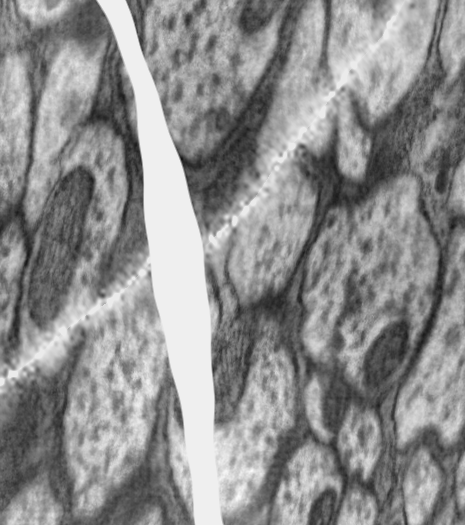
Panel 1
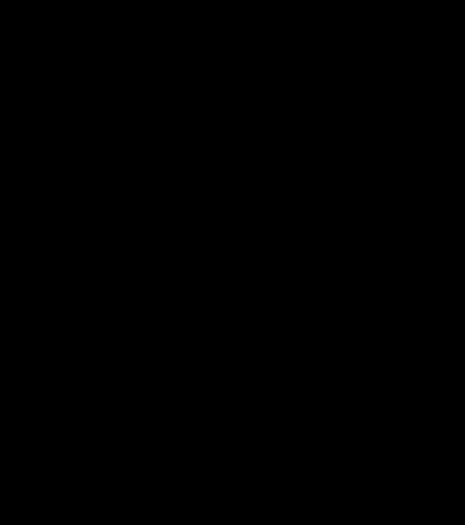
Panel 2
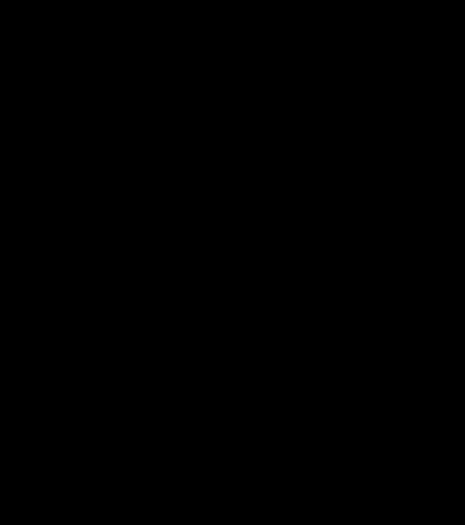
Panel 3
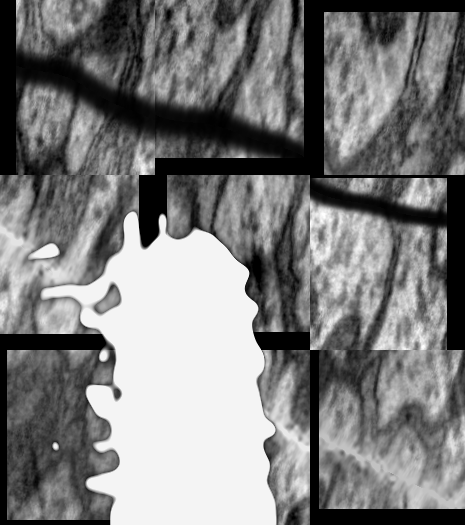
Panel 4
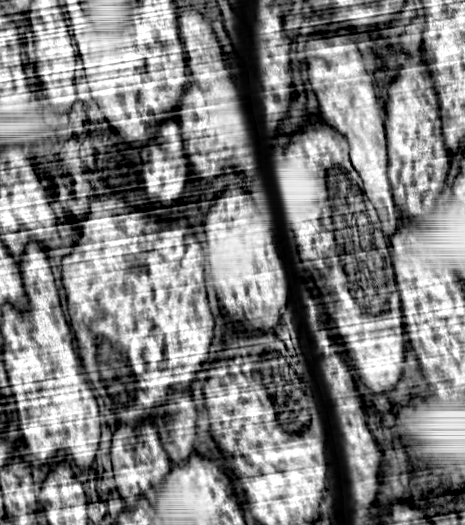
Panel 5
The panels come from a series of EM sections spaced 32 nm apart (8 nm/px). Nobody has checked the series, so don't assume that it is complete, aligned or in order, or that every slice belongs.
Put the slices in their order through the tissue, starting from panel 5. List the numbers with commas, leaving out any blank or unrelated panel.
5, 1, 4

